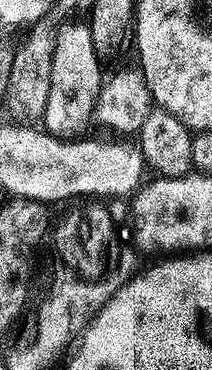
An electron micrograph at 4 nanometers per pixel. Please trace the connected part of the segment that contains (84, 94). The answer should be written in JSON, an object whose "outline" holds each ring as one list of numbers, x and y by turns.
{"outline":[[70,20,63,23,56,36,53,51,52,83,49,84,49,96,45,104,42,123,46,133,56,138,68,139,83,129,87,121,92,121,98,94,102,92,105,73,99,67,100,51,93,44,93,32,86,21]]}

